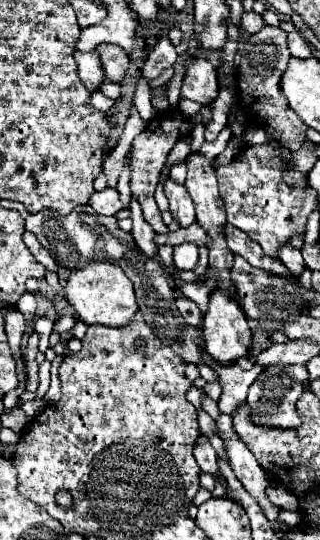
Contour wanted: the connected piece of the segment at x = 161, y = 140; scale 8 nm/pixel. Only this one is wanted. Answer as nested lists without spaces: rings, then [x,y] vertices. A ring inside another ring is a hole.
[[[179,123],[179,133],[177,131],[161,131],[161,129],[145,129],[141,135],[137,135],[137,139],[133,141],[133,147],[131,147],[131,171],[133,171],[133,177],[131,177],[131,191],[133,191],[133,197],[141,203],[141,209],[143,209],[143,215],[145,215],[145,221],[159,233],[167,233],[167,225],[163,223],[161,219],[161,211],[155,203],[155,187],[159,183],[159,175],[165,167],[165,159],[169,155],[169,151],[175,147],[177,139],[183,139],[185,135],[191,133],[191,123]]]

